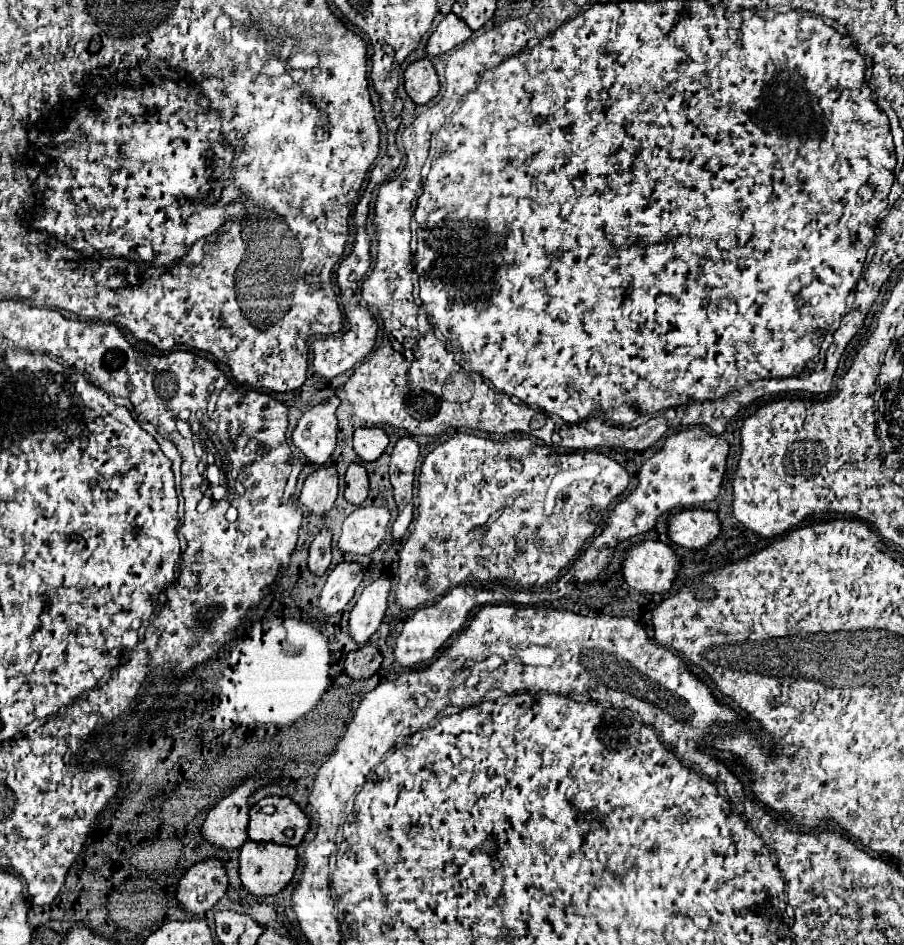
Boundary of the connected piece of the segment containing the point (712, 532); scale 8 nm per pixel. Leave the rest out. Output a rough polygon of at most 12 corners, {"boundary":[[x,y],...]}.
{"boundary":[[688,508],[668,518],[668,538],[688,550],[720,532],[716,512]]}

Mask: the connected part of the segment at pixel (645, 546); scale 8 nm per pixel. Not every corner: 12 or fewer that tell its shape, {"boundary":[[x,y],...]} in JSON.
{"boundary":[[644,540],[624,552],[622,574],[640,592],[668,592],[680,560]]}

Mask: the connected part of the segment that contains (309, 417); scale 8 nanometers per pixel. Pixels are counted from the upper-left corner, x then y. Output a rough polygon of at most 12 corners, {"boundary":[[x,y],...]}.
{"boundary":[[340,398],[302,414],[294,444],[316,466],[336,448]]}

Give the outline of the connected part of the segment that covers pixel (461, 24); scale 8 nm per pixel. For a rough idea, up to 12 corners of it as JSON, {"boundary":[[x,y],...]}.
{"boundary":[[452,12],[426,42],[430,56],[466,42],[472,30]]}

